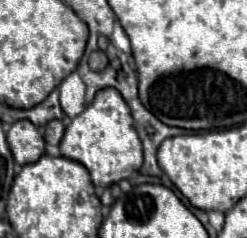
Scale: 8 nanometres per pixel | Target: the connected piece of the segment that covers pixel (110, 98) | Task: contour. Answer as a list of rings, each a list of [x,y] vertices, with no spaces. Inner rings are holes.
[[[102,88],[96,92],[94,102],[86,106],[84,112],[74,116],[66,126],[66,132],[60,142],[60,152],[66,158],[72,158],[84,164],[92,176],[94,186],[110,186],[124,178],[130,178],[132,172],[142,166],[142,144],[132,124],[130,108],[126,106],[122,94],[114,88]]]

